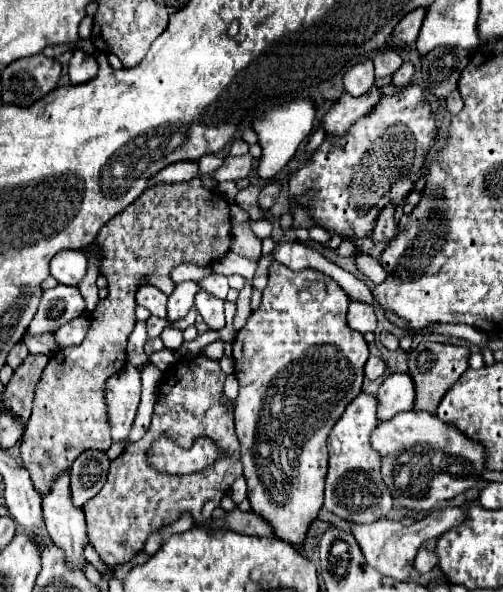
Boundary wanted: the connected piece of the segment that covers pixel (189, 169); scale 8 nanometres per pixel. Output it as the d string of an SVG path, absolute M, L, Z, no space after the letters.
M176 162L168 168L164 168L162 172L158 172L156 178L152 178L152 186L158 182L166 182L166 184L176 184L176 182L184 182L198 176L198 162Z

